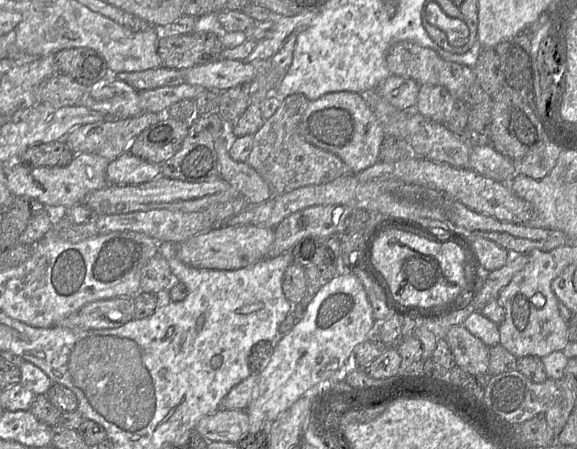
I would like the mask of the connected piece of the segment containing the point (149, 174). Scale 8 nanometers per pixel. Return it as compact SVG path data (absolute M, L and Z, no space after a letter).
M129 152L110 161L106 169L109 185L139 185L160 176L160 165L143 161Z

